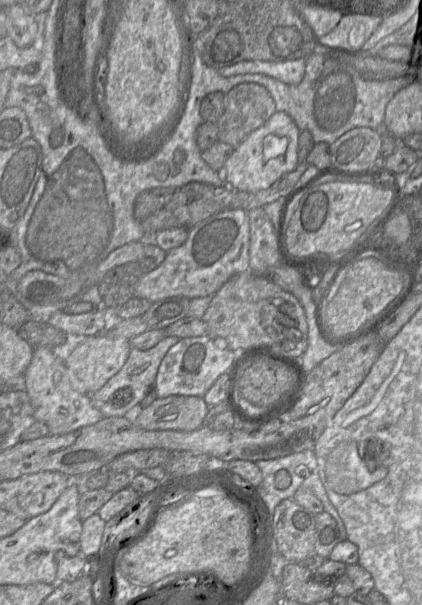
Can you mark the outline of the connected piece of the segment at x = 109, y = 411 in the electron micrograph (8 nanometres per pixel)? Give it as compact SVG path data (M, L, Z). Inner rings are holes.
M165 336L159 343L149 350L142 351L131 347L128 358L121 370L112 376L102 388L90 395L103 417L131 417L134 412L140 409L139 403L149 390L155 386L156 376L161 361L168 350L179 340L180 338L178 337ZM123 390L128 390L130 392L130 398L123 407L116 408L108 400L113 394Z

